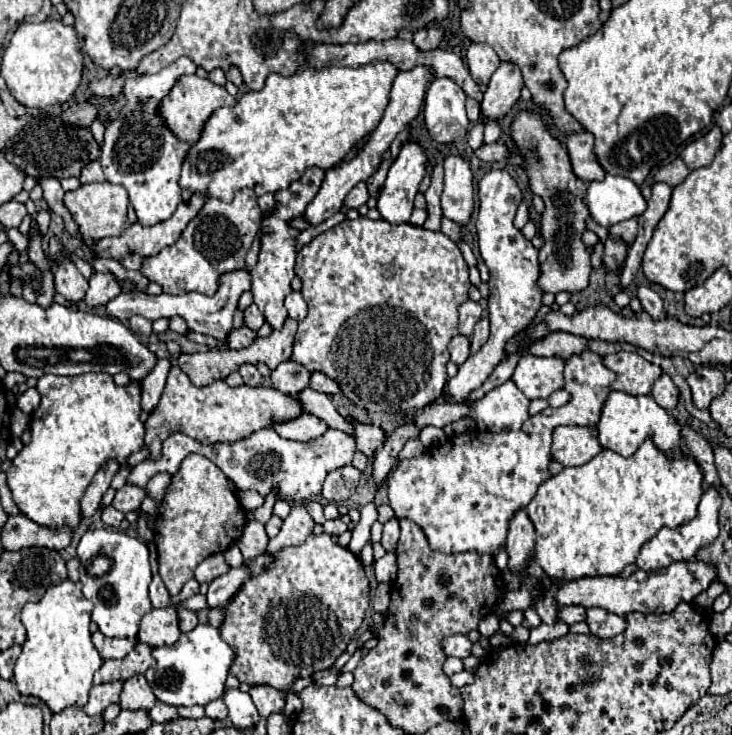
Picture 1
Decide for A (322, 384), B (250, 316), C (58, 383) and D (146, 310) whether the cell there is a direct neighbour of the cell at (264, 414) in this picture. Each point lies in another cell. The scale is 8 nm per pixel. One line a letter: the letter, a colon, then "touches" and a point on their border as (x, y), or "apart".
A: apart
B: apart
C: touches (144, 435)
D: apart

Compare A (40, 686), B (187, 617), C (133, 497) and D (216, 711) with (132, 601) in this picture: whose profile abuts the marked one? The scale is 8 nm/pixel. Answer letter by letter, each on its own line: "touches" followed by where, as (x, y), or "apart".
A: touches (87, 599)
B: apart
C: apart
D: apart

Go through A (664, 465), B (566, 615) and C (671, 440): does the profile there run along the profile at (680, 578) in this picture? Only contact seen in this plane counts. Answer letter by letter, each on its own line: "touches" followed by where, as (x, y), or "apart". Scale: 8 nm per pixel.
A: touches (587, 577)
B: touches (572, 605)
C: apart

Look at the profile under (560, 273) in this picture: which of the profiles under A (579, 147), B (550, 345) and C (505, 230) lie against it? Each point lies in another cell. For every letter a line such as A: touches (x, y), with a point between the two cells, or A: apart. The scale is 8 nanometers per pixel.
A: touches (571, 164)
B: apart
C: touches (540, 273)

